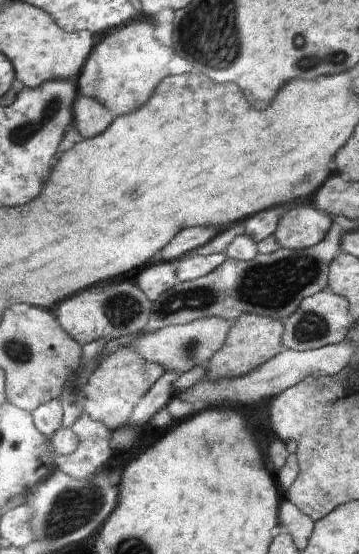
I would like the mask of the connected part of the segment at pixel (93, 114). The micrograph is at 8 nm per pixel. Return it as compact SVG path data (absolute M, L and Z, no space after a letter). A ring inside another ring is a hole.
M80 94L75 104L75 125L85 138L91 139L103 135L118 116L101 101Z

